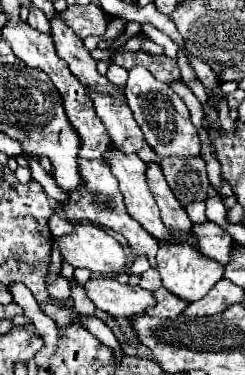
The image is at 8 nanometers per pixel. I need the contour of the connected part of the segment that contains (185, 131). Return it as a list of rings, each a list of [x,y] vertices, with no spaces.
[[[135,66],[129,70],[129,80],[125,88],[125,100],[127,106],[133,112],[135,122],[145,134],[147,144],[161,156],[177,156],[177,158],[193,158],[199,154],[201,144],[197,136],[197,128],[191,122],[189,110],[183,104],[183,100],[171,90],[171,86],[165,86],[165,82],[157,82],[149,70]]]

